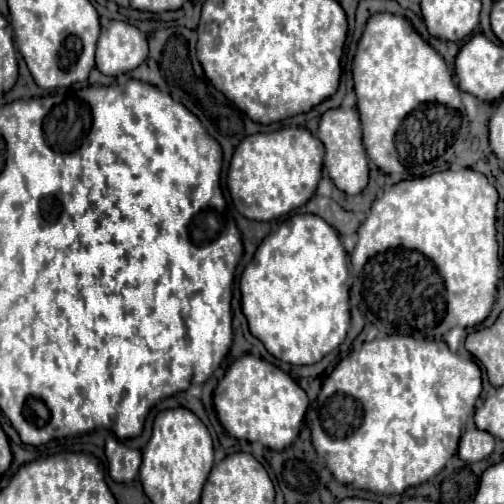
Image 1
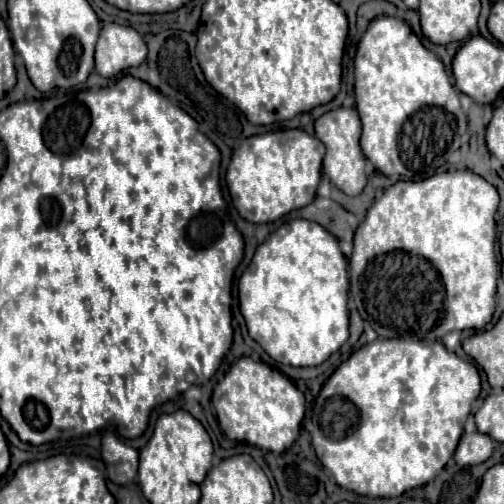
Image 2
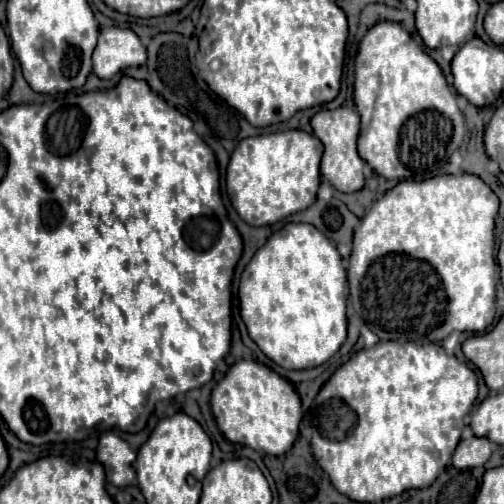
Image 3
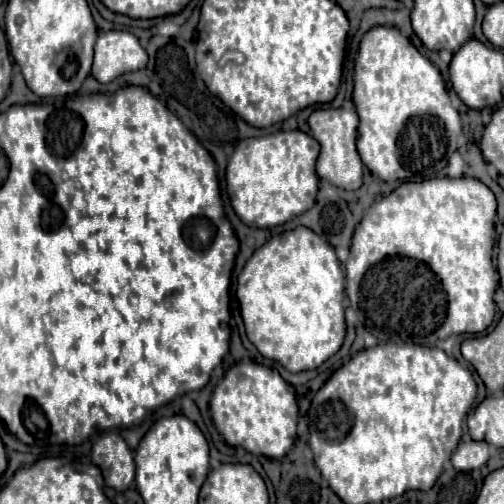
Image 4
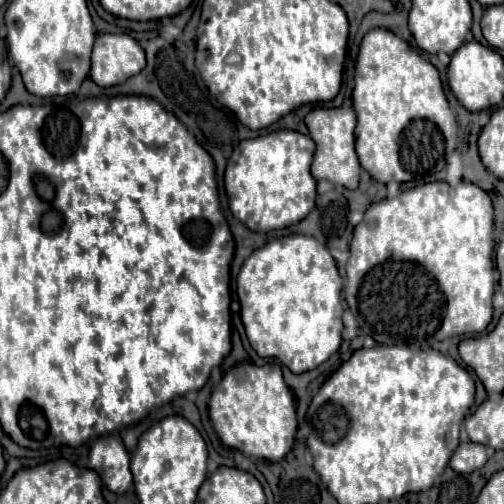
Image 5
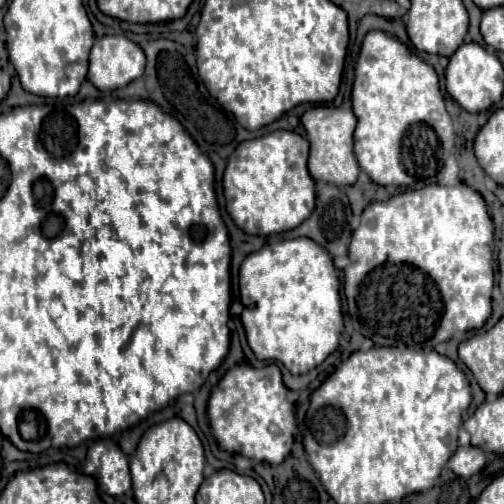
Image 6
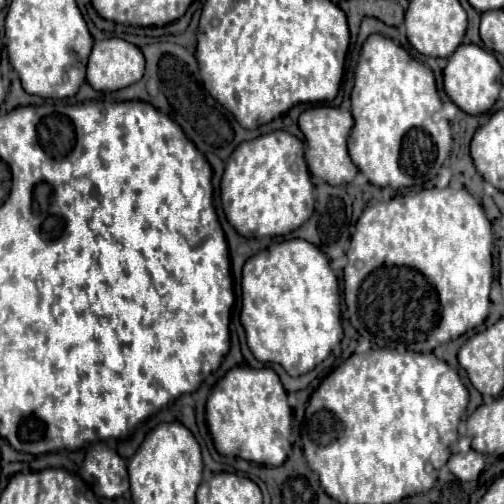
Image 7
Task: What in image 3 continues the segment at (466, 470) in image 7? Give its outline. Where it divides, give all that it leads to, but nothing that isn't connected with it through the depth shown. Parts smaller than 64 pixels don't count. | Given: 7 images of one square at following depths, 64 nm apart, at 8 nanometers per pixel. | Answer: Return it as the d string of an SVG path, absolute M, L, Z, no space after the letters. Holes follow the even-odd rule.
M470 436L466 440L460 440L460 444L452 456L452 464L454 464L454 468L460 468L460 470L484 466L488 462L490 454L492 454L492 444L488 438Z

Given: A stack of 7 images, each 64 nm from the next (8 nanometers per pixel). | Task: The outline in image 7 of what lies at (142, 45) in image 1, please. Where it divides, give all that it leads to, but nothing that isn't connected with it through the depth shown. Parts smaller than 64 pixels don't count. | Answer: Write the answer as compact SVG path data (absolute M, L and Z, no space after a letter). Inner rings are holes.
M108 38L94 44L88 64L86 80L98 92L116 92L138 82L144 74L142 52L120 38Z

